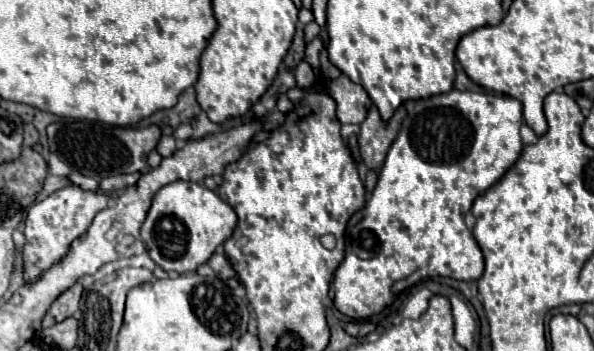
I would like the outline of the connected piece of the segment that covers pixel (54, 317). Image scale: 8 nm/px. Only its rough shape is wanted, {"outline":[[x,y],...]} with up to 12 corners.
{"outline":[[82,284],[68,288],[50,306],[42,326],[54,326],[76,314]]}

